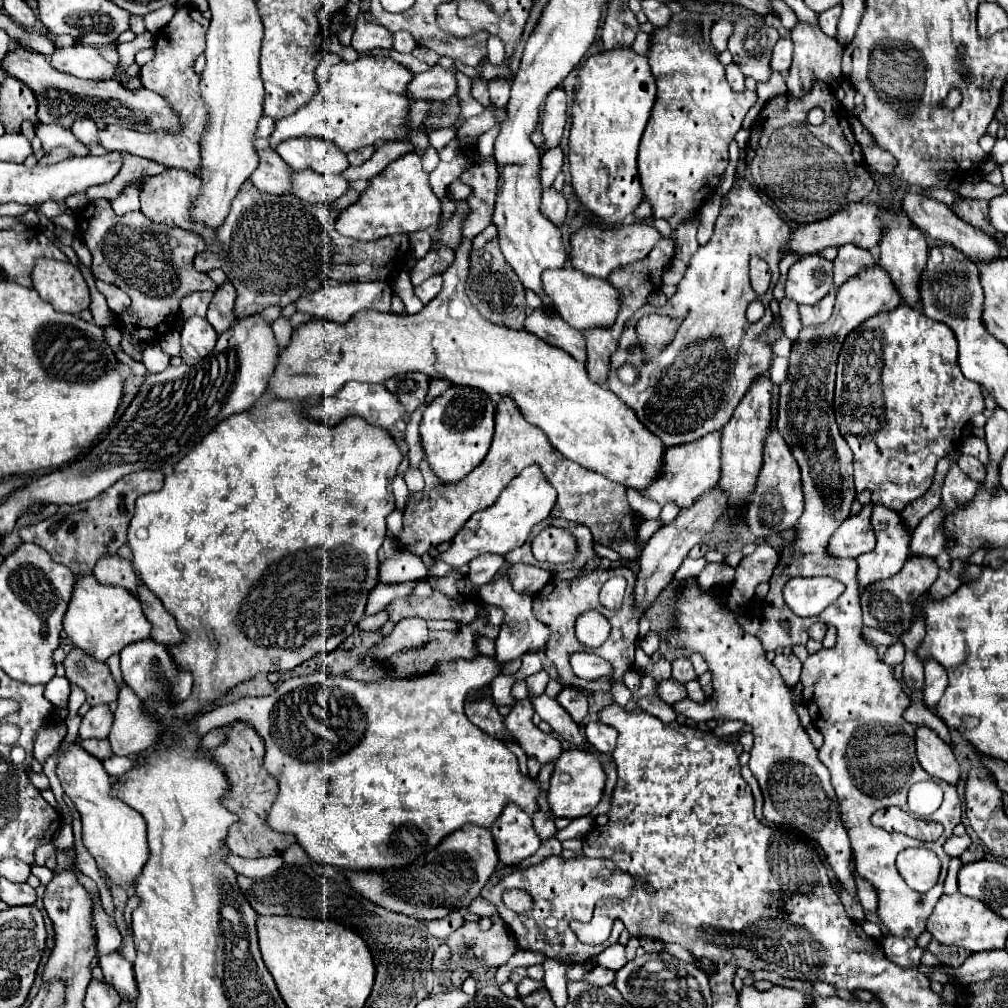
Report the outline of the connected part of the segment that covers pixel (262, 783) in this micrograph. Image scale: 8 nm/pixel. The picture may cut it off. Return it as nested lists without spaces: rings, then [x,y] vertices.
[[[232,721],[224,727],[226,741],[210,751],[210,759],[220,765],[228,777],[228,791],[222,797],[222,805],[238,815],[238,821],[230,827],[226,837],[226,847],[240,857],[264,857],[264,855],[280,855],[290,845],[296,843],[294,835],[276,833],[266,823],[264,817],[272,807],[278,795],[278,781],[264,769],[264,739],[246,723],[246,721]]]

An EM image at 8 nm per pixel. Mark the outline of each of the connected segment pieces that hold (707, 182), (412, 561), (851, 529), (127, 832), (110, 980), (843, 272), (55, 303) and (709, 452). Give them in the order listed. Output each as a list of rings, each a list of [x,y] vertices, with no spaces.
[[[692,11],[688,19],[672,17],[666,27],[654,29],[650,39],[648,63],[656,79],[658,93],[650,121],[640,141],[638,169],[640,169],[640,183],[644,195],[652,203],[652,215],[656,219],[660,217],[668,219],[672,229],[680,221],[700,211],[704,199],[708,199],[716,191],[718,181],[728,165],[728,145],[734,139],[736,131],[742,127],[748,109],[758,99],[756,91],[736,93],[730,89],[724,77],[724,67],[718,61],[718,51],[710,43],[710,29],[716,23],[716,19],[718,19],[716,15],[698,13],[698,11]]]
[[[396,551],[390,559],[380,565],[380,581],[382,583],[402,583],[416,581],[428,575],[422,559],[408,551]]]
[[[872,503],[864,505],[858,515],[848,517],[830,539],[830,555],[834,557],[858,557],[874,549],[874,529],[870,527]]]
[[[72,745],[60,753],[56,775],[62,783],[64,793],[74,801],[82,819],[82,839],[84,847],[96,859],[96,865],[104,869],[108,879],[124,889],[132,891],[136,877],[140,875],[144,863],[148,861],[150,849],[146,843],[146,821],[130,805],[112,797],[112,781],[106,775],[102,761],[88,755],[80,745]]]
[[[116,951],[116,953],[104,955],[100,959],[100,967],[102,967],[102,973],[104,973],[104,981],[108,985],[112,985],[122,999],[136,1005],[138,987],[136,987],[132,965]]]
[[[842,245],[832,265],[834,265],[834,285],[840,287],[842,283],[846,283],[846,279],[852,279],[854,275],[858,275],[858,271],[862,271],[864,267],[874,267],[880,263],[866,249],[860,249],[854,245]]]
[[[36,259],[32,269],[34,289],[56,311],[80,315],[90,305],[88,285],[78,267],[56,259]]]
[[[718,431],[706,435],[698,441],[666,449],[660,475],[642,491],[642,495],[660,505],[666,505],[672,501],[680,509],[690,507],[690,503],[694,503],[694,499],[698,499],[698,495],[702,495],[708,489],[714,489],[714,485],[718,483],[718,479],[720,479],[718,453],[720,453],[720,433]]]

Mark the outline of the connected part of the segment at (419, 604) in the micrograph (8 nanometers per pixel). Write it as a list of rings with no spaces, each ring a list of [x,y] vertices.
[[[434,591],[430,597],[402,597],[394,599],[386,607],[390,619],[396,623],[404,617],[422,617],[422,619],[454,619],[462,623],[470,623],[476,617],[478,601],[466,601],[464,605],[458,605],[444,597],[442,593]]]

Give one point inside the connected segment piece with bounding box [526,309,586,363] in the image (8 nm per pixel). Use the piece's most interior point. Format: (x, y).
(553, 330)

